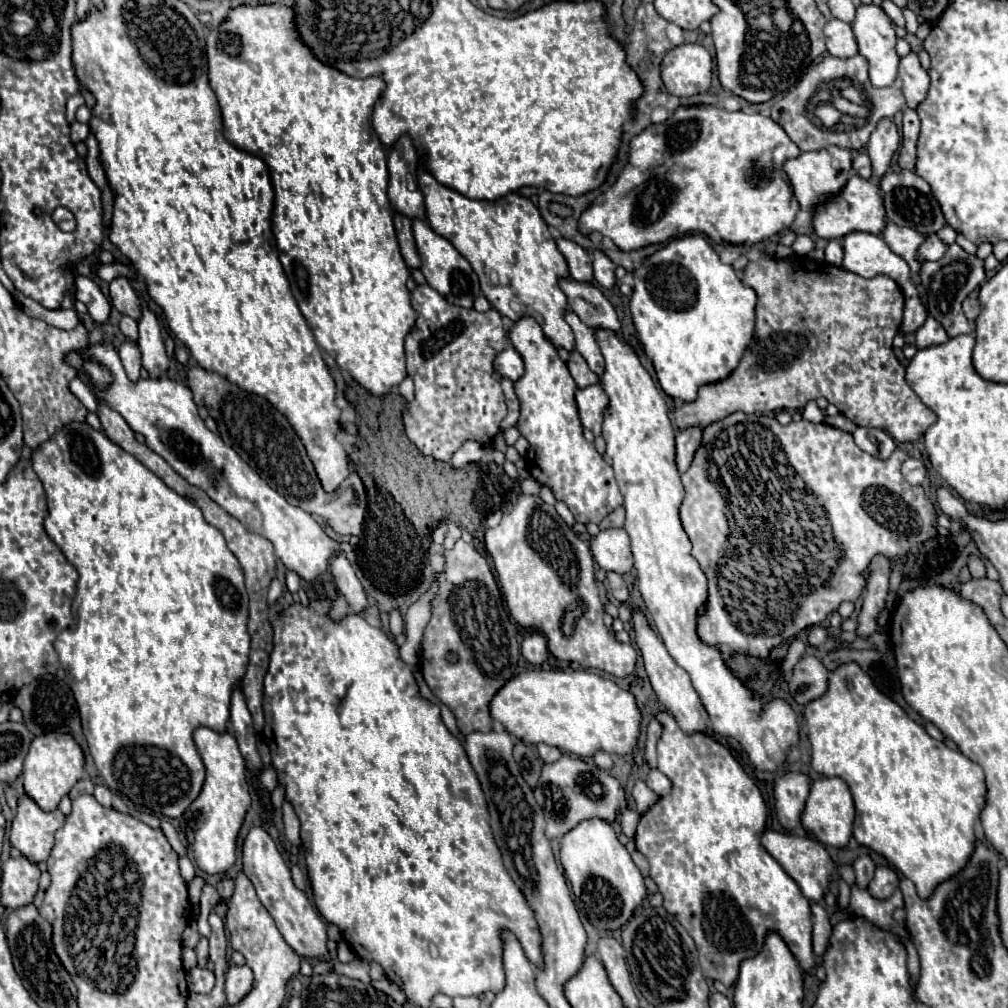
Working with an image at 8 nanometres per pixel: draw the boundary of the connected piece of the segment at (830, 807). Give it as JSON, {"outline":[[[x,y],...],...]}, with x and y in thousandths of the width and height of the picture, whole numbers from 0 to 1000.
{"outline":[[[815,771],[808,775],[804,781],[804,791],[796,807],[796,820],[802,830],[821,840],[839,840],[845,830],[847,809],[849,809],[849,803],[847,803],[847,795],[845,795],[841,779],[831,771]]]}

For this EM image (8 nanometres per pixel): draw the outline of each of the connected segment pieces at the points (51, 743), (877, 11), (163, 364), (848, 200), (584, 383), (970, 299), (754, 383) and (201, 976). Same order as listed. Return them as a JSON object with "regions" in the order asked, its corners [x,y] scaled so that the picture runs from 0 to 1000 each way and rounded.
{"regions":[[[[48,727],[42,731],[36,731],[30,739],[30,745],[24,753],[24,785],[30,793],[38,797],[44,805],[54,805],[63,789],[69,787],[69,783],[81,773],[83,767],[83,749],[77,737],[63,727]]],[[[853,5],[849,9],[849,19],[845,23],[847,37],[851,41],[851,53],[861,61],[861,76],[869,86],[887,84],[891,74],[891,55],[889,55],[889,35],[885,19],[869,5]]],[[[149,307],[141,309],[137,326],[139,326],[137,344],[141,348],[141,362],[149,370],[149,374],[161,374],[167,368],[169,356],[163,348],[163,336],[161,336],[157,318]]],[[[845,174],[831,193],[821,195],[817,201],[808,205],[806,223],[808,231],[817,237],[835,237],[845,229],[859,229],[867,233],[875,231],[879,221],[877,221],[877,201],[871,191],[871,184],[867,180],[859,180],[855,176]]],[[[567,348],[567,350],[565,350],[565,356],[563,356],[562,362],[563,362],[563,366],[565,366],[567,376],[571,378],[571,382],[573,382],[575,386],[593,380],[593,372],[585,368],[583,360],[579,358],[579,354],[577,354],[573,348]]],[[[960,293],[960,295],[956,297],[954,305],[956,305],[956,313],[960,314],[962,320],[964,320],[964,318],[970,314],[970,311],[972,311],[972,301],[970,301],[968,293]]],[[[752,253],[734,273],[736,281],[746,285],[752,293],[750,301],[750,334],[740,346],[728,370],[692,388],[688,400],[679,400],[671,412],[669,422],[681,426],[687,422],[704,422],[722,414],[724,410],[766,410],[774,406],[796,406],[804,396],[819,394],[835,412],[853,424],[871,424],[883,430],[889,438],[909,438],[929,418],[929,410],[921,406],[911,392],[901,384],[897,372],[899,364],[885,348],[885,336],[893,328],[897,311],[897,293],[883,275],[857,277],[841,271],[835,265],[810,261],[802,255],[770,257]]],[[[188,961],[185,965],[185,973],[187,973],[187,981],[190,985],[208,985],[212,979],[212,965],[208,961]]]]}

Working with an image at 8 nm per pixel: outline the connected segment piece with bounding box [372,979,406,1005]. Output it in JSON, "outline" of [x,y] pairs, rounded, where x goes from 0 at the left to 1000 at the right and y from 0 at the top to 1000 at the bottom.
{"outline":[[[377,971],[377,973],[369,973],[369,977],[371,977],[375,983],[383,985],[385,989],[389,989],[393,995],[397,995],[397,997],[403,995],[403,987],[401,987],[389,973],[385,973],[385,971]]]}

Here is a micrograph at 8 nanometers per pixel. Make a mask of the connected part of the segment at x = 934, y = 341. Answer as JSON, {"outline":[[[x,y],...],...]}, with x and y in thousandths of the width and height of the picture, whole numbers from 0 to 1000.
{"outline":[[[921,314],[909,330],[909,346],[919,346],[921,342],[933,342],[937,338],[940,338],[940,332],[927,314]]]}

